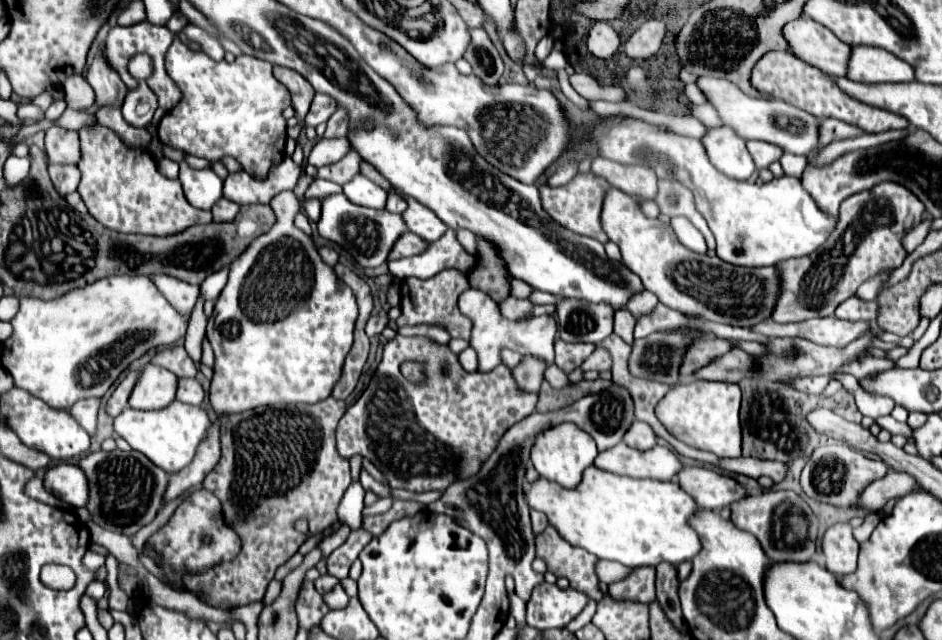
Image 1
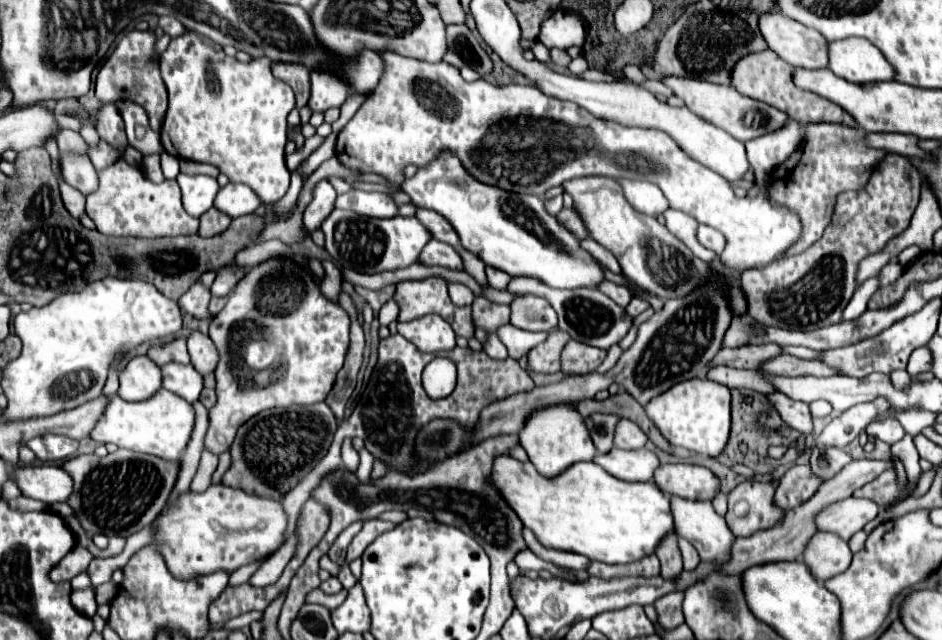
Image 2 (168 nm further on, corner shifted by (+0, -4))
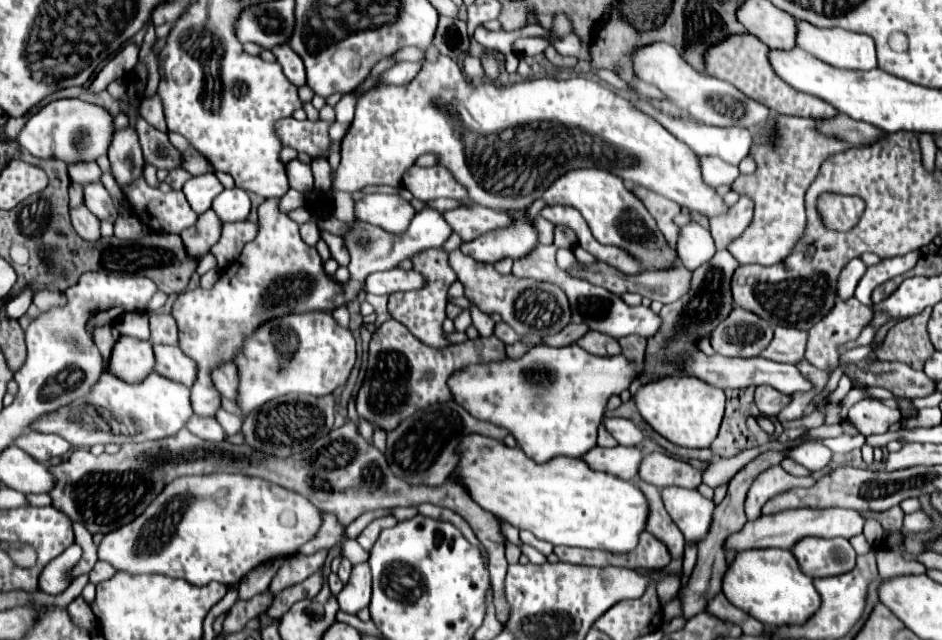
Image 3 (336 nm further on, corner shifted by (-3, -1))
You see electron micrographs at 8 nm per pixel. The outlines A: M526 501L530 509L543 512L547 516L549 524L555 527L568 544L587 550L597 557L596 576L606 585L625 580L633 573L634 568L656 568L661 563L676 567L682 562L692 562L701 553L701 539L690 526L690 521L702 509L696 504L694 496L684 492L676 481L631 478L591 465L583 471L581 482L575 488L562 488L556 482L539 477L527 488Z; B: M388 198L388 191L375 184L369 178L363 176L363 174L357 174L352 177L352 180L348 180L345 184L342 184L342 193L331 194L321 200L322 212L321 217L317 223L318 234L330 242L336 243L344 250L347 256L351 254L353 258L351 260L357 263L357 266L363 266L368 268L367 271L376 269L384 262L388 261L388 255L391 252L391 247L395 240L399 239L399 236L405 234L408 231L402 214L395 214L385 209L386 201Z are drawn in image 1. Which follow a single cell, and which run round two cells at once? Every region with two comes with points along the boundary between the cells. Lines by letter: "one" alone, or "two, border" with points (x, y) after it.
A: two, border (598, 559), (614, 560), (632, 569)
B: two, border (342, 192), (353, 203), (384, 209)

